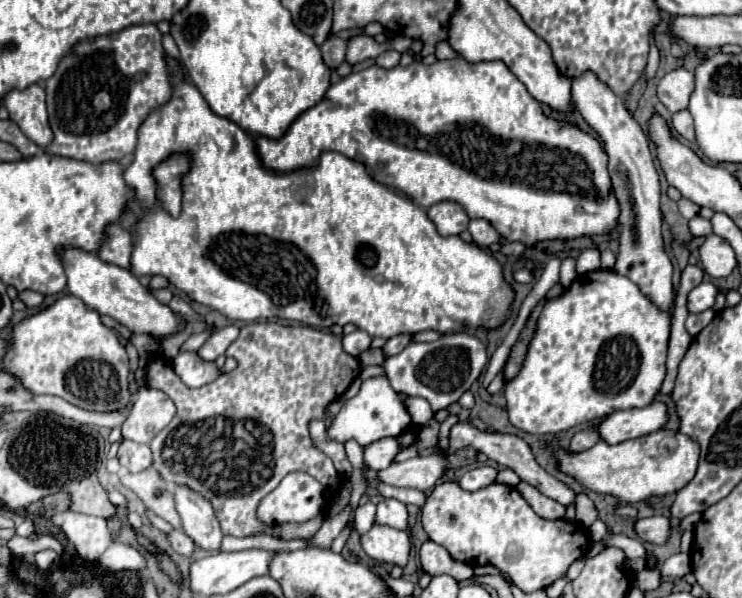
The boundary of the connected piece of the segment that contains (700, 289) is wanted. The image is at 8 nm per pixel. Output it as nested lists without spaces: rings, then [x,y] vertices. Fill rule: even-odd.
[[[709,281],[699,283],[687,295],[687,311],[689,313],[701,313],[705,309],[711,309],[715,303],[715,295],[717,295],[717,287],[713,283],[709,283]]]

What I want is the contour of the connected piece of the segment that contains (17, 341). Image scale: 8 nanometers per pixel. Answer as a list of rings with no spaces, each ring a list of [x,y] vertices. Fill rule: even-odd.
[[[73,295],[57,299],[51,307],[39,311],[33,317],[23,319],[19,325],[13,327],[11,349],[3,359],[3,367],[17,375],[31,393],[57,395],[69,401],[71,405],[77,405],[87,411],[121,411],[121,407],[129,403],[131,367],[129,355],[121,345],[119,335],[101,323],[101,315],[97,311],[85,307],[85,303],[81,303],[81,299]]]

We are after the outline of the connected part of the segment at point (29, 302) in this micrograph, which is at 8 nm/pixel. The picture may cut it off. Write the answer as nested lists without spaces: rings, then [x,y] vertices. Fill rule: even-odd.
[[[23,291],[23,293],[19,293],[19,297],[21,297],[21,301],[27,305],[27,307],[33,307],[33,309],[39,309],[41,305],[43,305],[43,295],[41,293],[37,293],[37,291]]]

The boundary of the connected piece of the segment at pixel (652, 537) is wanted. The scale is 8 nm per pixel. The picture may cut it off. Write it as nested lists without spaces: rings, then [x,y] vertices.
[[[647,517],[635,521],[635,533],[649,543],[665,543],[669,537],[669,519],[667,517]]]

